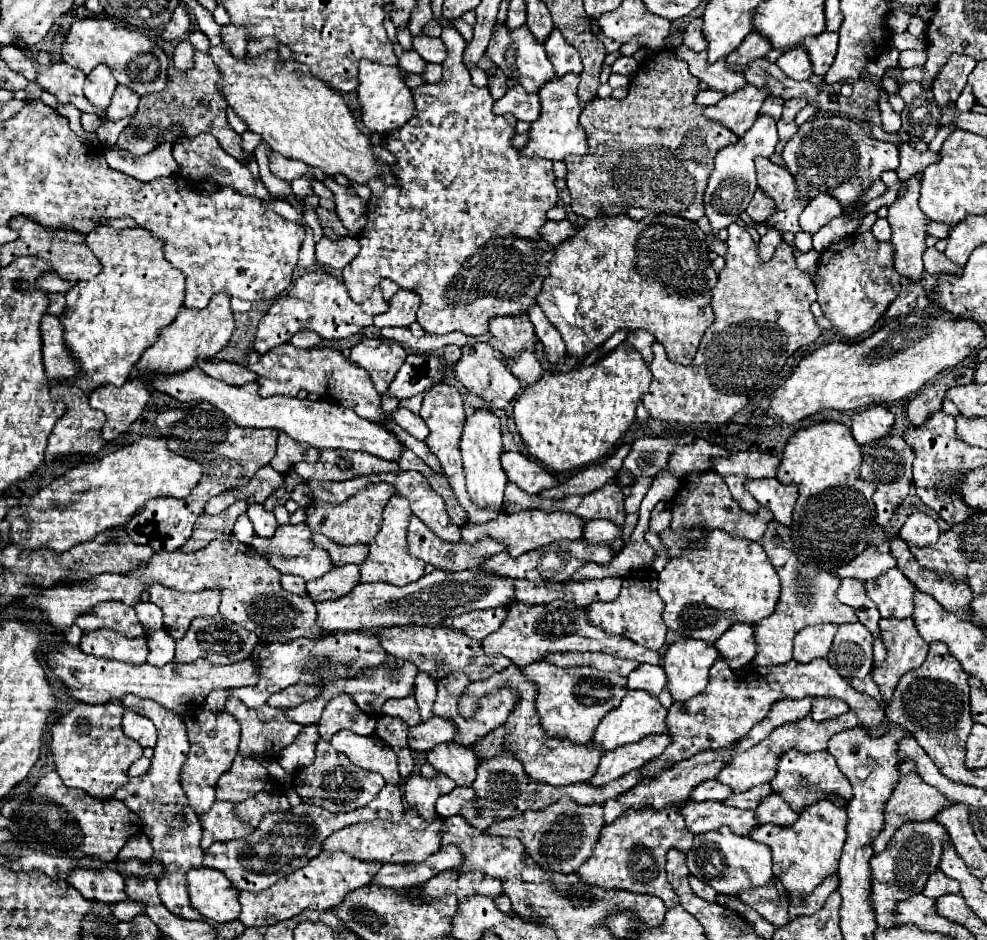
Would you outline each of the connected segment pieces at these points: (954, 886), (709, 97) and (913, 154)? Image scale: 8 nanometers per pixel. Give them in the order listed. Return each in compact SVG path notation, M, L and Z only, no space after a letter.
M940 869L934 871L928 881L926 881L926 887L924 887L924 895L936 899L940 895L946 895L946 893L958 893L960 891L960 883L956 883L954 879L950 879L948 875L944 875Z
M700 90L698 92L698 94L696 95L695 102L698 105L701 105L703 107L707 107L707 106L716 104L724 96L725 96L724 93L720 93L717 91Z
M902 143L900 145L900 167L896 169L896 175L900 181L908 181L918 171L924 171L928 165L932 165L938 157L940 157L938 153L932 153L932 151L920 153L908 143Z

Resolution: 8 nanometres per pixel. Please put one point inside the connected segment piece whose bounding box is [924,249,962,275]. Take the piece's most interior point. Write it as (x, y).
(934, 261)

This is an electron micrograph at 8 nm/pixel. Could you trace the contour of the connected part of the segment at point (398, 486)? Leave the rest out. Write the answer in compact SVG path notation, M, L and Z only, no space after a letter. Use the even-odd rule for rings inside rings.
M400 471L400 473L384 473L384 475L368 475L368 485L376 483L374 477L384 477L386 483L390 483L396 489L396 495L408 499L410 509L414 515L420 517L420 521L432 529L440 539L458 543L460 541L460 527L454 525L448 515L444 501L440 495L434 493L434 489L428 485L426 477L418 471Z

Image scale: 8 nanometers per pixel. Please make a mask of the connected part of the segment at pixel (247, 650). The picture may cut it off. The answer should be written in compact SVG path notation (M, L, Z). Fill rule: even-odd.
M220 615L200 617L200 619L194 619L188 633L176 641L174 661L188 663L188 661L196 661L202 657L214 665L232 665L232 663L240 663L240 661L248 659L254 653L256 645L258 645L258 637L254 633L246 631L244 627L236 627L234 623L228 623Z

